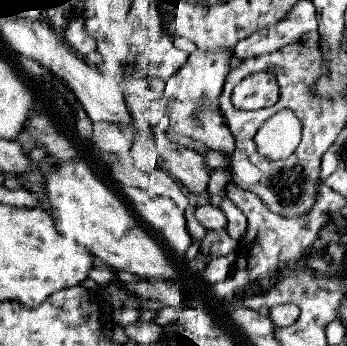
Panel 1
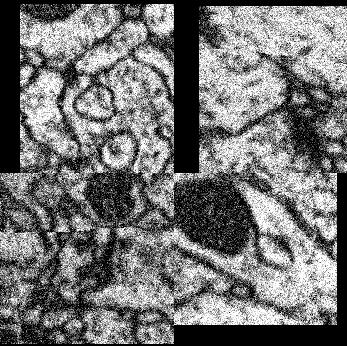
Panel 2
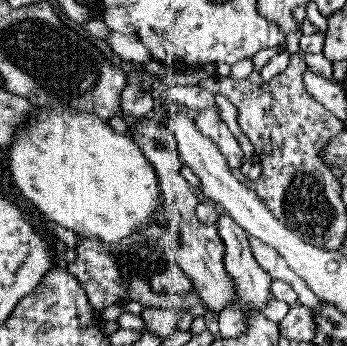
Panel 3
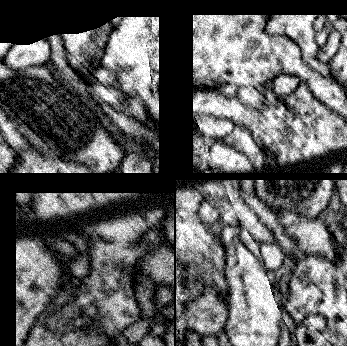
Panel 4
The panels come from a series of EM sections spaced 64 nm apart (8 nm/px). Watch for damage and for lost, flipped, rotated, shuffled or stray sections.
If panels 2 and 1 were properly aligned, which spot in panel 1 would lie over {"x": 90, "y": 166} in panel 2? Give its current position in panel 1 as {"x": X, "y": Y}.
{"x": 246, "y": 156}

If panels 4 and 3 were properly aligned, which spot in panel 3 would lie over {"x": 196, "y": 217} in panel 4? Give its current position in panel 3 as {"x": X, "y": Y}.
{"x": 191, "y": 212}

